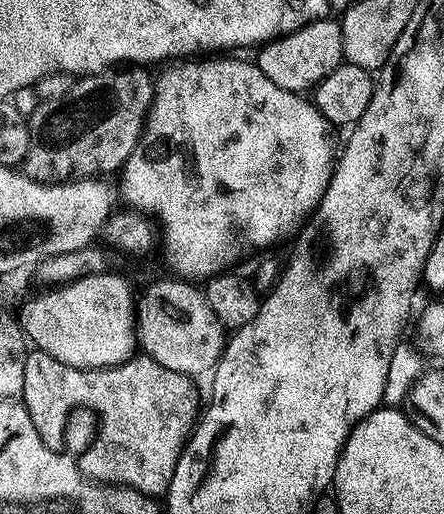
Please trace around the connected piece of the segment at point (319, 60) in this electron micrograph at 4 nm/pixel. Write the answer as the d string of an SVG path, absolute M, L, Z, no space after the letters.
M334 18L319 19L316 23L273 39L270 43L260 46L257 54L257 66L273 85L281 85L281 89L289 89L300 93L314 92L319 83L333 73L343 58L343 29Z

